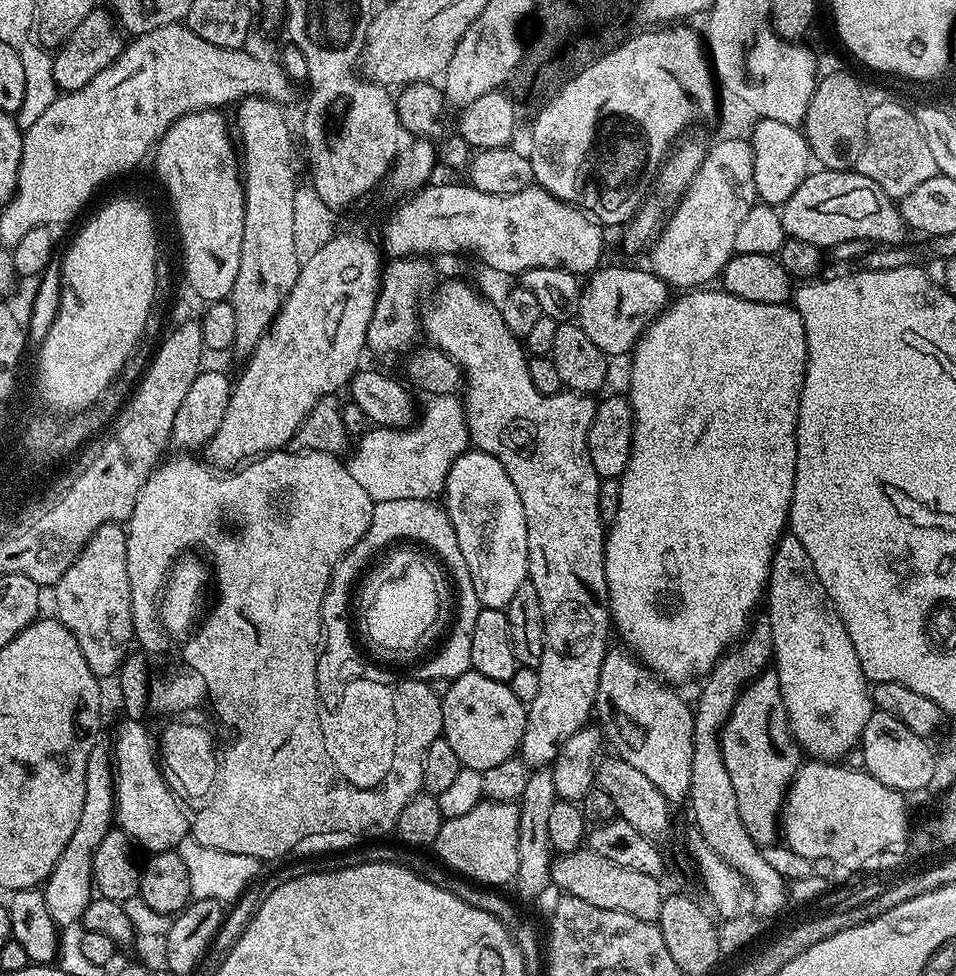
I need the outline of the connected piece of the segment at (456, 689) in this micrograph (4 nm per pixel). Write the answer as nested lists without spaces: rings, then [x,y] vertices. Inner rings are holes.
[[[474,670],[461,674],[457,680],[451,681],[448,688],[442,692],[440,705],[442,706],[442,722],[444,730],[442,738],[450,742],[454,754],[458,754],[461,765],[470,770],[485,772],[490,766],[498,766],[498,762],[506,762],[517,755],[522,734],[526,730],[526,718],[528,717],[526,706],[514,698],[514,690],[510,690],[503,680],[486,678]]]

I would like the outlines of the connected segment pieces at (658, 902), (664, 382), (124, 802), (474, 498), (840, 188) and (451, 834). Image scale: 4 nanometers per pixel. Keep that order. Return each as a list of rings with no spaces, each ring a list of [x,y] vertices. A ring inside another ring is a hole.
[[[582,846],[577,852],[557,855],[551,861],[551,883],[560,887],[561,893],[582,898],[582,902],[590,902],[590,906],[602,906],[602,910],[618,910],[651,924],[659,921],[666,895],[665,889],[660,889],[661,881],[657,877],[642,874],[642,870],[618,866],[618,862],[610,862],[610,858],[604,858],[587,846]]]
[[[701,286],[677,296],[680,297],[676,304],[675,300],[669,303],[645,327],[640,341],[630,353],[632,373],[628,376],[626,395],[632,404],[634,418],[632,449],[626,470],[618,478],[618,514],[607,529],[604,541],[608,610],[615,635],[617,632],[624,639],[623,647],[635,654],[641,664],[651,668],[661,680],[673,686],[681,686],[695,676],[707,676],[721,654],[748,631],[749,623],[757,611],[756,603],[765,599],[772,555],[776,553],[776,543],[789,527],[788,511],[792,505],[796,473],[796,423],[808,365],[806,330],[800,309],[791,303],[746,302],[746,298],[734,298],[734,294],[716,286]]]
[[[124,718],[116,728],[114,775],[116,777],[115,823],[145,853],[171,852],[190,832],[190,816],[180,809],[177,793],[166,779],[158,759],[158,744],[136,718]]]
[[[469,450],[456,459],[450,466],[450,474],[444,483],[442,503],[448,509],[448,517],[454,526],[454,534],[458,534],[458,550],[462,550],[462,558],[466,558],[466,568],[470,570],[470,582],[474,582],[474,600],[480,608],[507,609],[510,598],[514,598],[514,590],[518,583],[516,577],[516,547],[522,544],[522,498],[518,498],[518,490],[514,490],[514,482],[510,482],[510,474],[502,470],[502,462],[490,454],[479,450]]]
[[[812,170],[790,194],[785,204],[779,205],[785,237],[810,242],[822,250],[831,250],[836,243],[852,238],[868,239],[880,246],[900,246],[905,243],[906,225],[897,201],[887,196],[878,186],[855,170],[830,172]]]
[[[497,800],[480,801],[474,810],[462,814],[459,818],[444,820],[434,843],[434,856],[445,869],[456,872],[459,876],[485,886],[511,885],[517,874],[518,858],[518,824],[519,810],[516,804],[498,802]]]

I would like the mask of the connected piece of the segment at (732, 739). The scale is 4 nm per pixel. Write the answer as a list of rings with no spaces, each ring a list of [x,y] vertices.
[[[767,670],[744,687],[720,731],[720,745],[722,762],[726,762],[730,783],[734,785],[738,815],[742,817],[742,826],[746,826],[746,834],[761,846],[774,843],[782,832],[784,799],[802,763],[802,749],[788,725],[776,671]]]

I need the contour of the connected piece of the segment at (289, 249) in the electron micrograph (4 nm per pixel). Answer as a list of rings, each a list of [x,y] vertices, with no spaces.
[[[261,96],[247,97],[235,105],[236,124],[234,120],[234,136],[238,141],[238,155],[242,161],[242,179],[244,181],[244,205],[246,206],[246,218],[242,226],[242,254],[238,258],[238,278],[234,278],[234,286],[232,287],[231,302],[234,306],[235,319],[235,335],[236,342],[234,345],[235,351],[250,354],[258,346],[258,342],[272,327],[276,316],[280,313],[280,308],[286,302],[286,298],[290,294],[290,290],[294,290],[294,282],[298,282],[298,274],[302,263],[302,252],[298,249],[298,242],[294,238],[293,223],[294,223],[294,196],[298,185],[296,179],[296,156],[292,153],[292,132],[288,129],[288,120],[284,117],[285,109],[279,104],[275,104],[272,100],[263,100]]]

